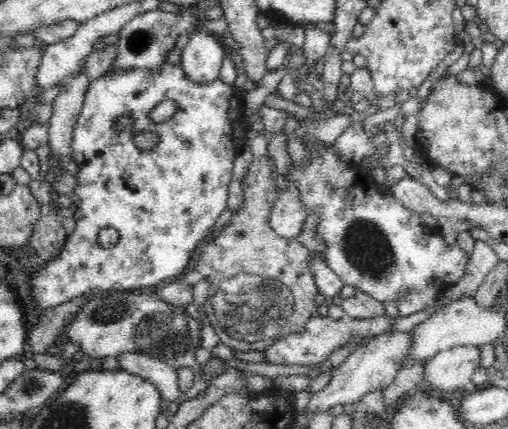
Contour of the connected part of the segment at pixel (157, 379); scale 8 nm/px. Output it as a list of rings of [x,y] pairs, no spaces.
[[[123,352],[117,356],[119,368],[147,379],[158,387],[162,398],[177,407],[180,400],[177,385],[177,369],[162,361],[140,352]]]

